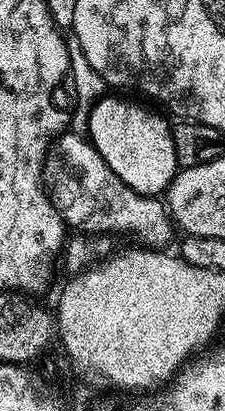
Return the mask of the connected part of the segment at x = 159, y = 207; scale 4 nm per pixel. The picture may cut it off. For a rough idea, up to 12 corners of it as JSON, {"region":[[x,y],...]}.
{"region":[[82,134],[45,164],[56,207],[83,233],[151,249],[177,232],[164,200],[129,187]]}

